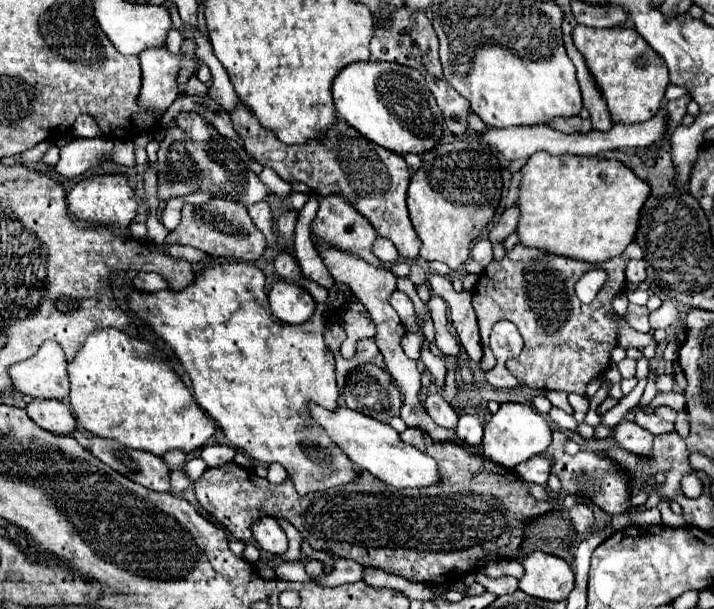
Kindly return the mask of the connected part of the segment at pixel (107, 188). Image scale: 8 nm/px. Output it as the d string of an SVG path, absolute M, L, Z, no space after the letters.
M97 175L75 183L67 193L67 203L77 219L87 223L97 223L97 225L113 225L117 229L129 227L137 215L135 193L129 187L127 179L121 175Z

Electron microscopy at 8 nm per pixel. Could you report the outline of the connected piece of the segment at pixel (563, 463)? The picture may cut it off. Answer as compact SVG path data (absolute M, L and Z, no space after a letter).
M559 429L553 431L553 443L547 449L547 455L555 457L555 465L553 465L553 473L561 479L563 483L563 491L571 493L571 495L579 495L583 499L589 499L591 503L599 505L605 513L609 515L619 515L631 509L631 495L629 495L629 475L625 475L625 471L621 471L621 467L617 467L617 463L613 463L609 457L605 457L605 453L593 453L593 451L579 451L577 455L567 455L563 451L563 445L567 441L567 435Z

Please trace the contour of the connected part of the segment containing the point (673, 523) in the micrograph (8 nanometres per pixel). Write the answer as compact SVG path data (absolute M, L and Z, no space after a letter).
M660 501L657 505L661 513L662 523L668 527L683 527L686 525L686 521L682 514L675 514L670 508L670 504L667 501Z

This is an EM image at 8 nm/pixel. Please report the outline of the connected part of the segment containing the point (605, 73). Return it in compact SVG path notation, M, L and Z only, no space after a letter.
M577 25L573 29L573 45L583 55L587 69L593 75L601 97L607 103L613 123L643 123L653 117L663 105L665 89L669 85L667 65L635 29L597 29Z

